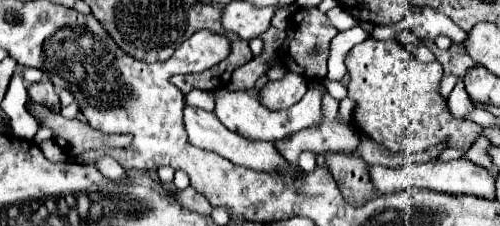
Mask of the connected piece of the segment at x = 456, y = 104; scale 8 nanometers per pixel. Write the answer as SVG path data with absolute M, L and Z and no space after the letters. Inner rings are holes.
M463 79L457 81L455 89L453 89L451 95L447 97L447 103L449 103L449 111L451 111L451 115L453 115L455 119L465 119L465 117L475 109L473 101L469 99L469 95L467 95L467 91L465 91L465 87L463 87Z

